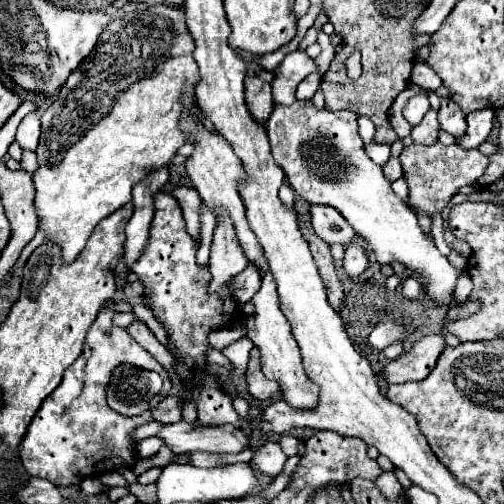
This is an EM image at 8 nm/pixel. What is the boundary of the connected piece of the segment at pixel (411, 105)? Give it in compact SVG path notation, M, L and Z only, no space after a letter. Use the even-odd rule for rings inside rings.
M416 95L416 97L408 99L408 103L404 107L404 117L406 117L406 121L410 125L418 125L424 119L424 115L426 115L428 109L430 109L428 97L426 95Z

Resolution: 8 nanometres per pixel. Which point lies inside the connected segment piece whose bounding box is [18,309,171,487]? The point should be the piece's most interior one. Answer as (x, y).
(76, 419)

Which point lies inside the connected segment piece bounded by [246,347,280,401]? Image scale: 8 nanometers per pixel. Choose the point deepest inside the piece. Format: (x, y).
(262, 388)

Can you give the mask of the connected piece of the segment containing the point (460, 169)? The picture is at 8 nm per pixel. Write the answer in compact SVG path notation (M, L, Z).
M438 141L430 147L418 143L404 147L400 163L404 167L404 179L410 187L410 207L418 211L428 211L428 215L432 215L434 211L442 211L460 187L474 185L480 179L480 175L484 175L488 157L482 155L478 149L464 149L462 145L446 147Z

